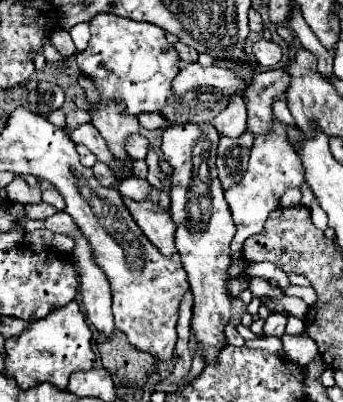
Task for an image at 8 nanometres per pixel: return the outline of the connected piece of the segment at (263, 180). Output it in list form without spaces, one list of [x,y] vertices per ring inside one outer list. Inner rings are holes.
[[[272,118],[270,130],[266,134],[254,136],[248,172],[244,174],[242,182],[238,186],[232,186],[224,194],[224,198],[230,206],[230,212],[232,212],[234,226],[236,226],[236,236],[230,242],[230,254],[232,256],[238,256],[238,252],[242,250],[242,244],[248,236],[258,234],[264,228],[264,222],[266,222],[268,214],[276,208],[278,198],[288,188],[300,188],[302,180],[304,180],[302,162],[300,162],[298,154],[294,152],[290,140],[286,138],[286,126],[282,122],[278,122],[276,118]]]

